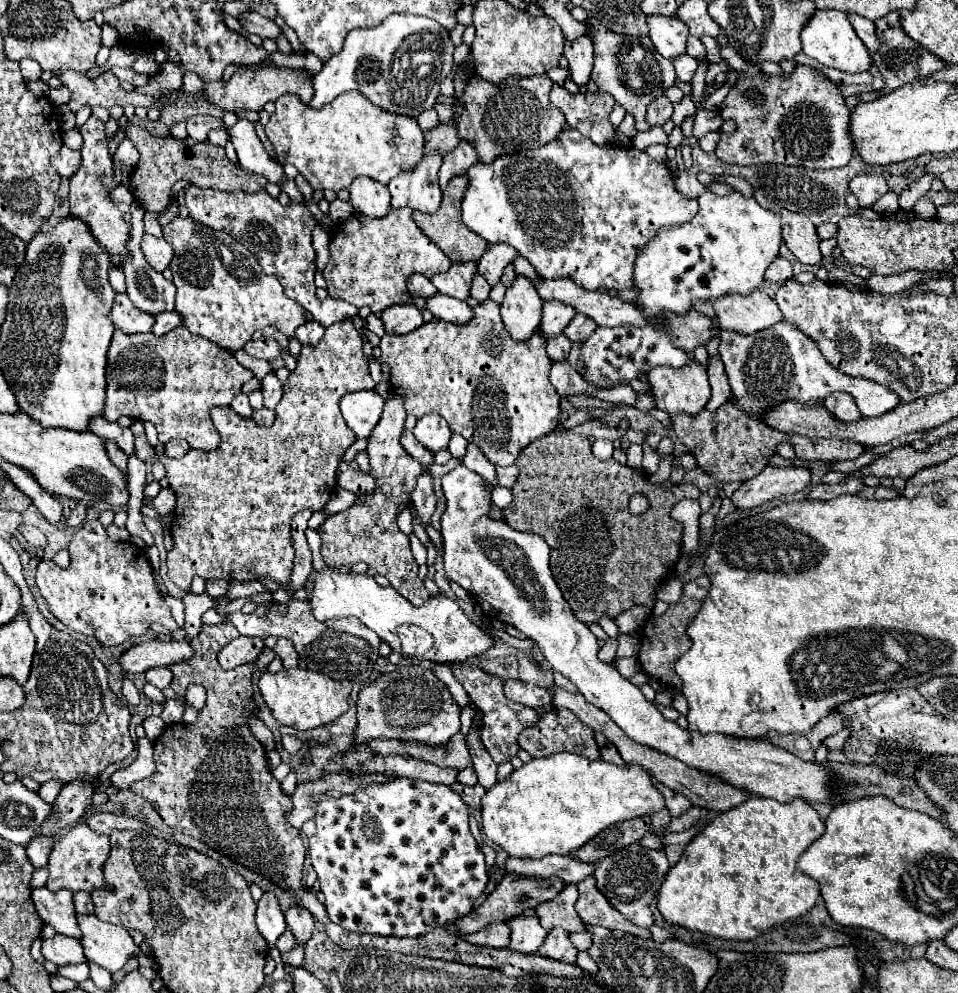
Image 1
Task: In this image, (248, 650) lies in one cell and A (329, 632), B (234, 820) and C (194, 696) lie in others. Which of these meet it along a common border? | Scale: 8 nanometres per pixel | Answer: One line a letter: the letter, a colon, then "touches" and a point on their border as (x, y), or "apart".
A: touches (251, 636)
B: touches (237, 665)
C: apart

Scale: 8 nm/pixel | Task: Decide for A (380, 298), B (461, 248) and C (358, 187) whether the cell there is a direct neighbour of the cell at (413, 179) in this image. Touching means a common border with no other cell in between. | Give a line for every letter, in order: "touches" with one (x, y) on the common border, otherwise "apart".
A: touches (403, 207)
B: touches (432, 212)
C: touches (390, 196)

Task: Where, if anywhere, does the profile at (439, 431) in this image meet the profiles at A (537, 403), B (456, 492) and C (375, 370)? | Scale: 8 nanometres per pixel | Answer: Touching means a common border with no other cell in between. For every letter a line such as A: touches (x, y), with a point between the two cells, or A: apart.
A: touches (438, 415)
B: apart
C: apart

